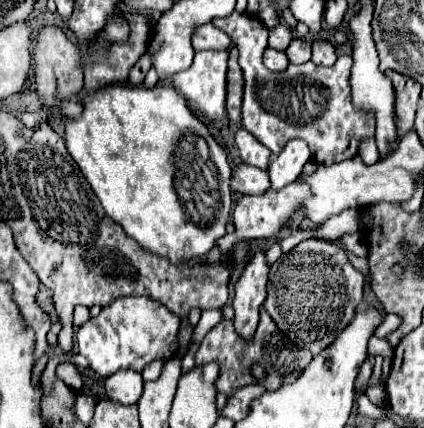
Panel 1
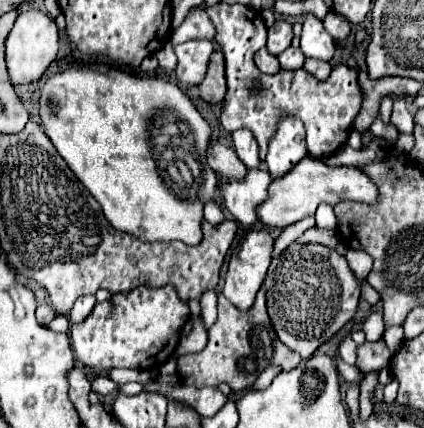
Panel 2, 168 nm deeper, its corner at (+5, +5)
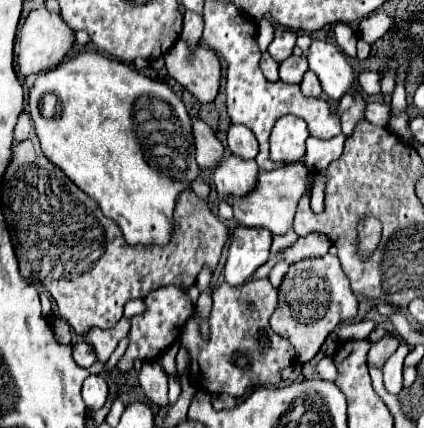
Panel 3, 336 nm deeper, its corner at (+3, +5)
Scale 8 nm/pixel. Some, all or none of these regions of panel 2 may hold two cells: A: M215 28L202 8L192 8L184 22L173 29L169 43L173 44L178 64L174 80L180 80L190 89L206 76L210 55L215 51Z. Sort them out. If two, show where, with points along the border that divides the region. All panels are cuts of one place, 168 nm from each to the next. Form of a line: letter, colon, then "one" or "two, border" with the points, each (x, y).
A: two, border (212, 41), (205, 38), (192, 38), (178, 43), (174, 47)

